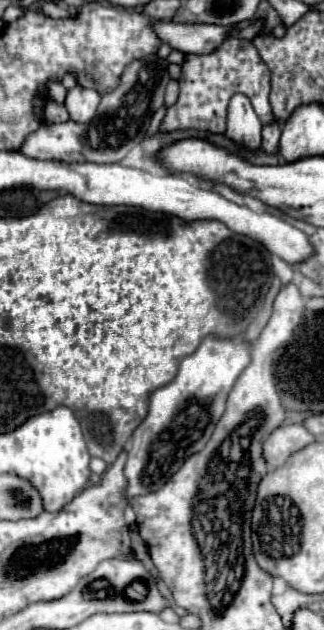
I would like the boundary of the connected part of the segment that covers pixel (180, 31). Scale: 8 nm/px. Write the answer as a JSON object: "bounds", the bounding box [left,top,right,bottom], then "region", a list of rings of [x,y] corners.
{"bounds":[154,22,232,54],"region":[[[156,22],[154,30],[160,40],[170,44],[174,50],[180,50],[184,54],[208,54],[222,46],[232,28],[214,24]]]}

